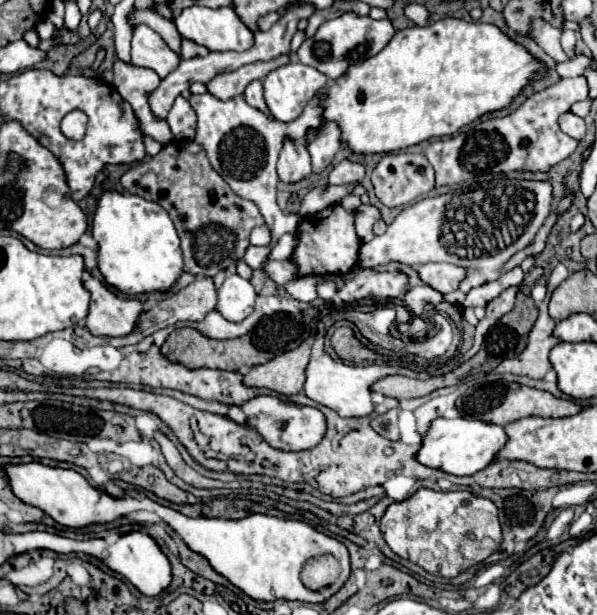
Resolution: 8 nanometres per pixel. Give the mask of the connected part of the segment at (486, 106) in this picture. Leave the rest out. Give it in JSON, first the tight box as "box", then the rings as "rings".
{"box":[319,18,545,154],"rings":[[[443,18],[429,26],[399,30],[379,54],[367,58],[367,62],[359,66],[351,66],[343,78],[331,82],[319,96],[323,100],[323,118],[341,126],[347,146],[357,154],[387,154],[429,138],[455,134],[461,126],[479,120],[483,114],[507,108],[525,86],[545,76],[545,64],[495,24]]]}

